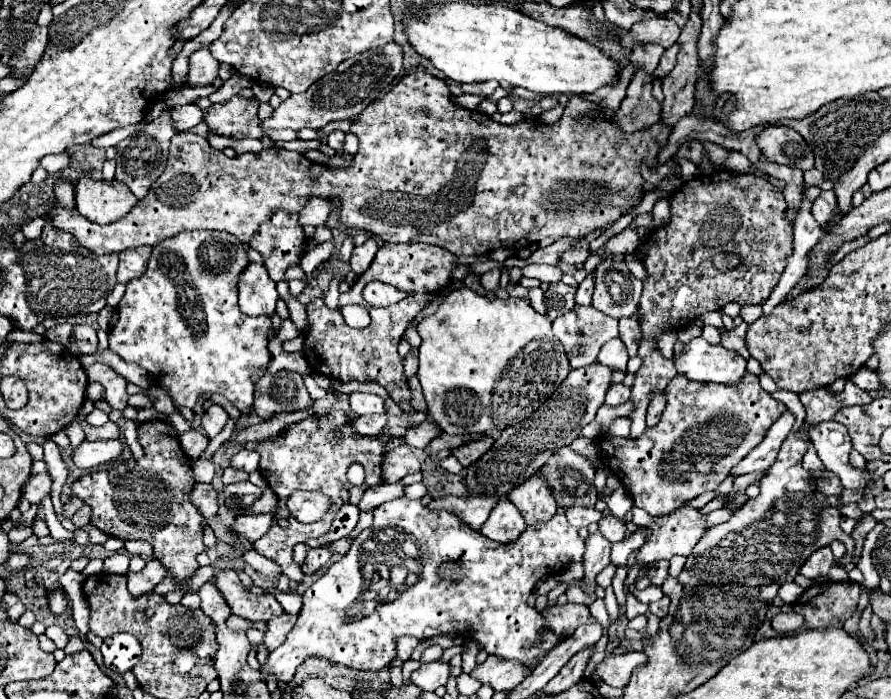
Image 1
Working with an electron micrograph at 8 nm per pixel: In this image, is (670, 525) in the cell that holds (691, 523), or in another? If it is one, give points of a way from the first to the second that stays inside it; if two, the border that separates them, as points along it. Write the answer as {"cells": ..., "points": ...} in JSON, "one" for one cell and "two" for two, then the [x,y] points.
{"cells":"one","points":[[677,516]]}

